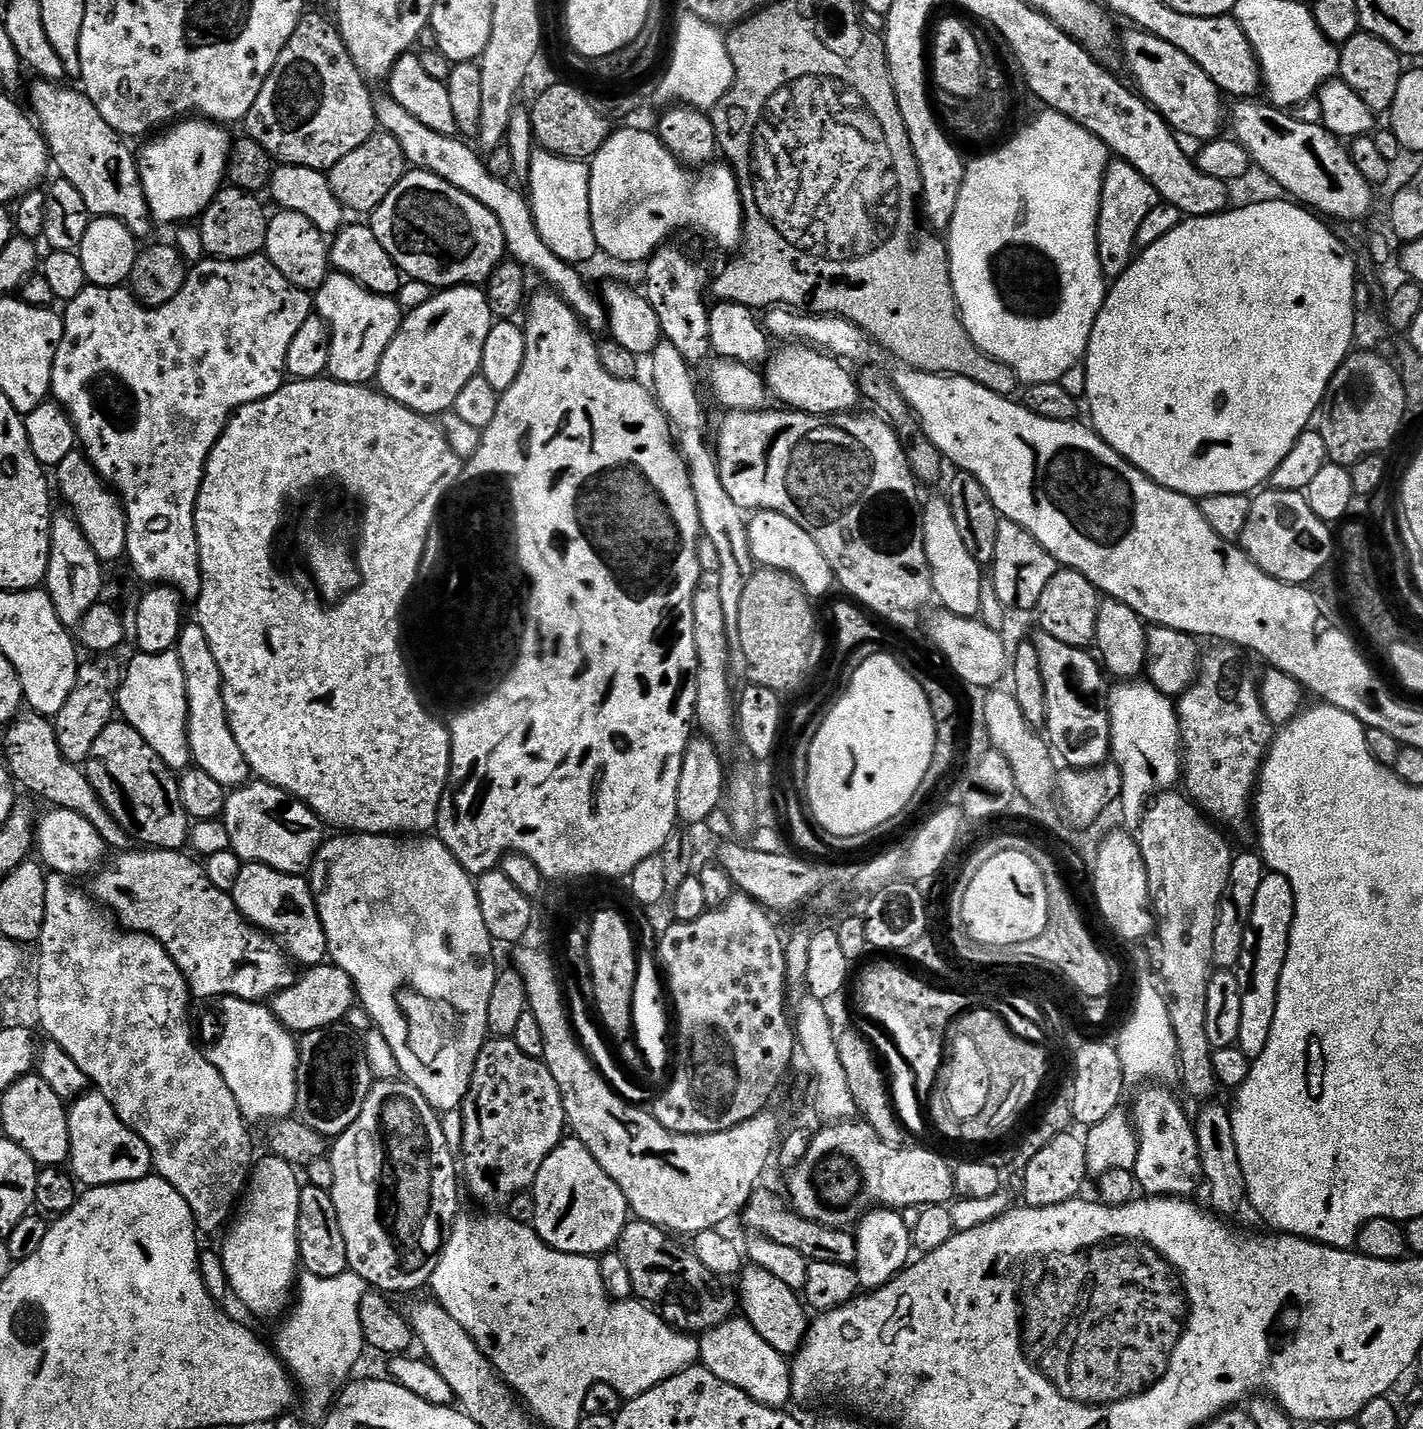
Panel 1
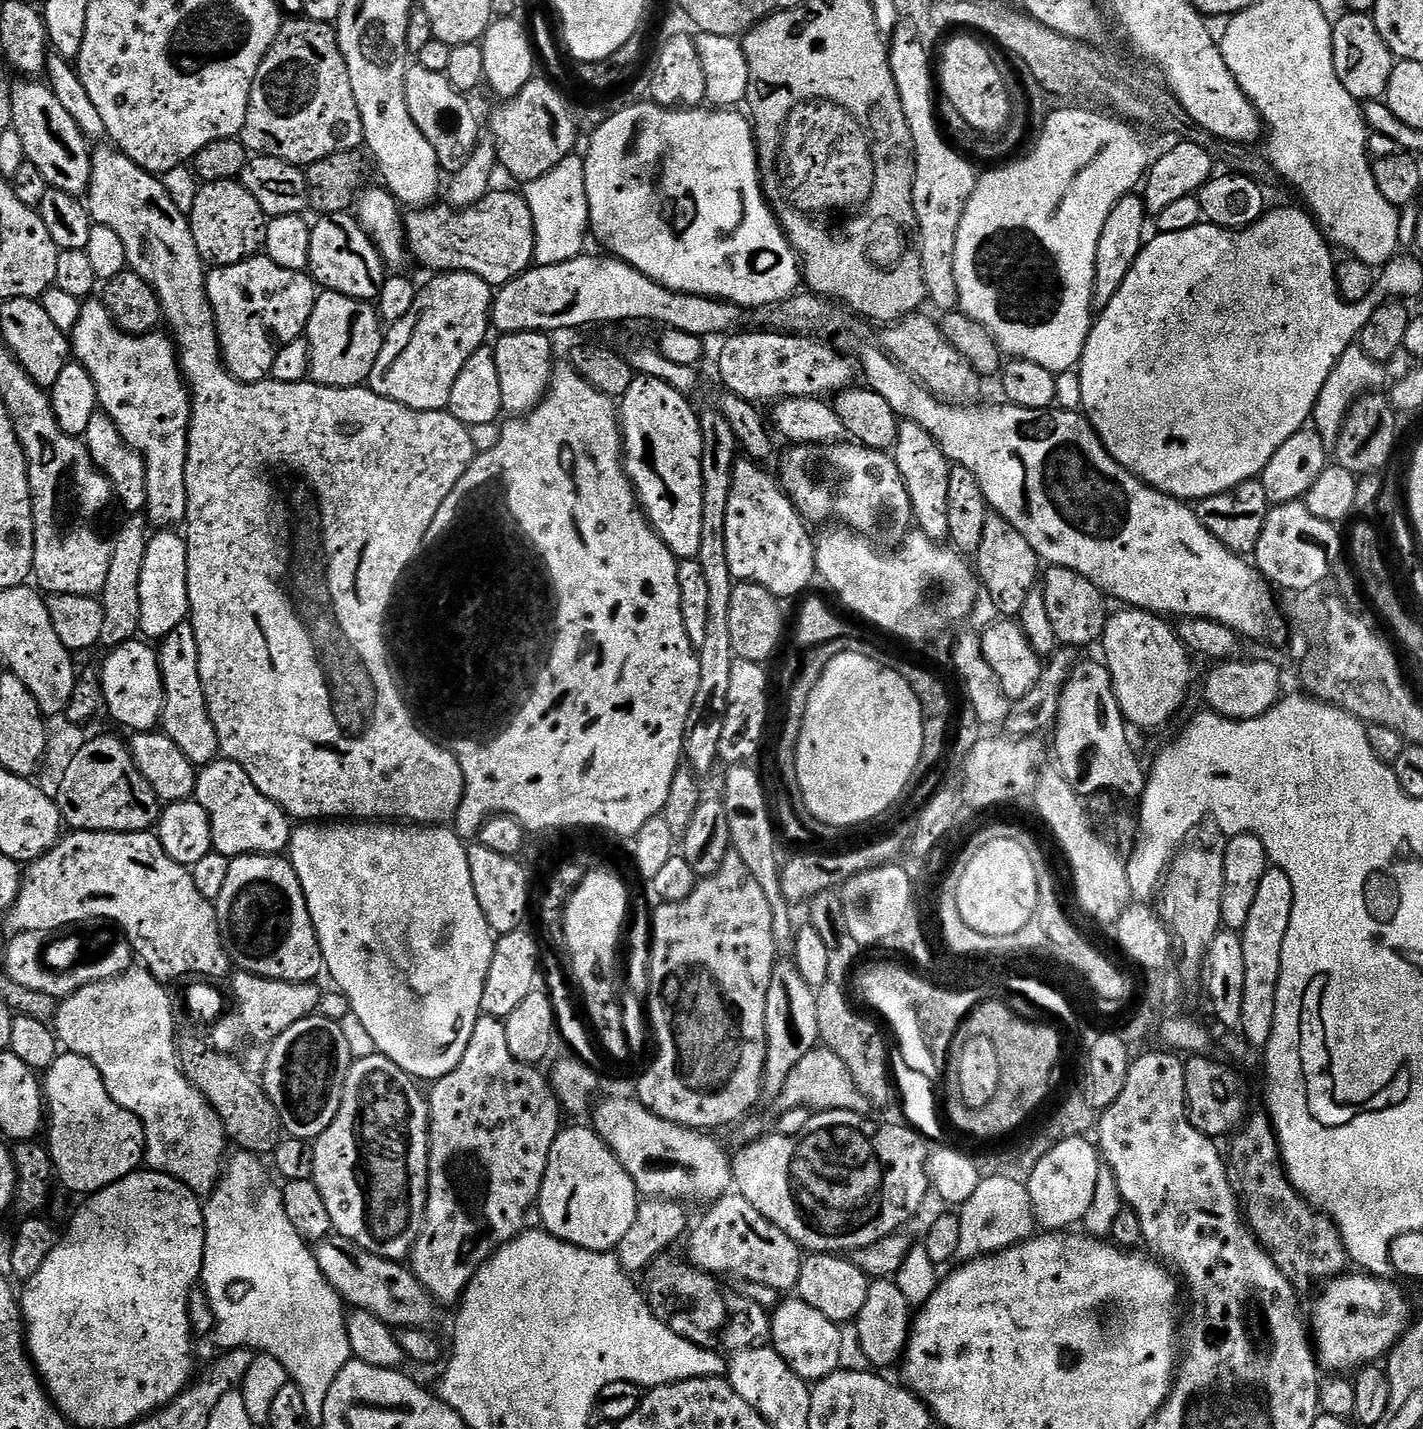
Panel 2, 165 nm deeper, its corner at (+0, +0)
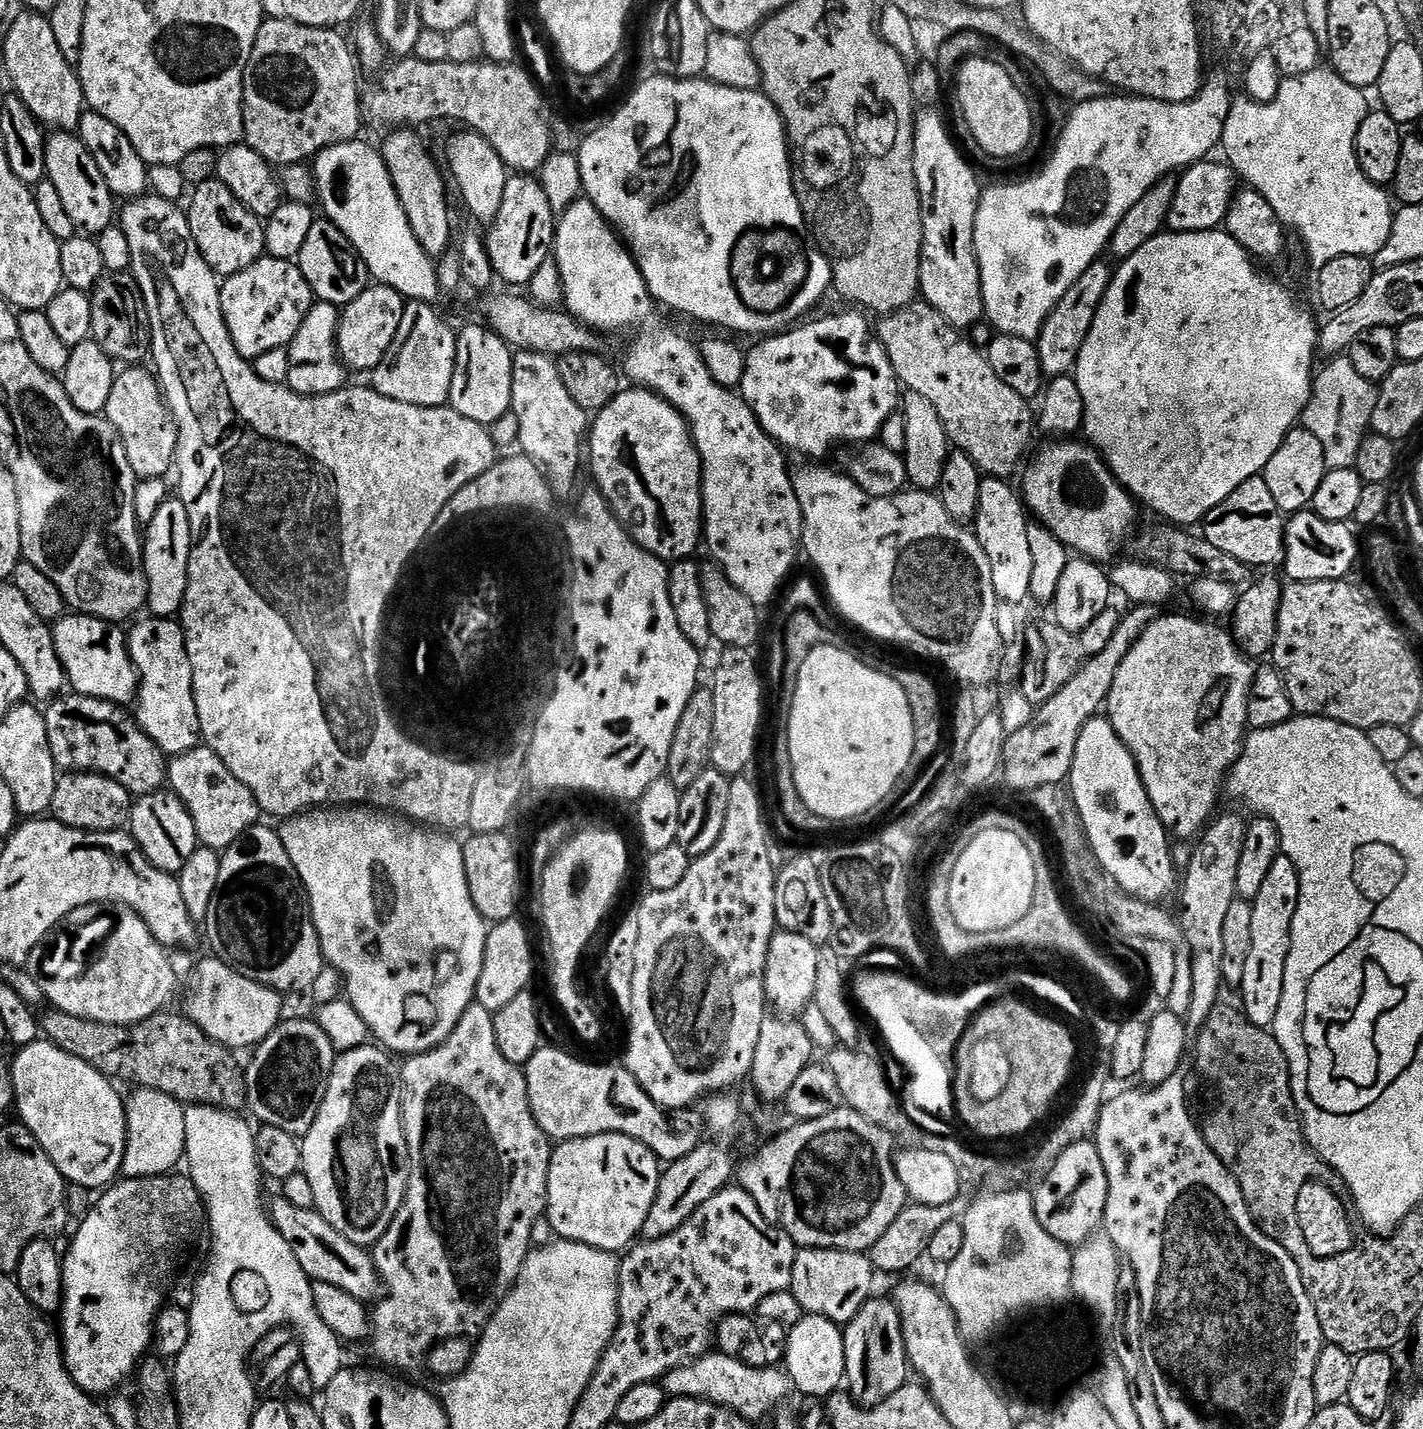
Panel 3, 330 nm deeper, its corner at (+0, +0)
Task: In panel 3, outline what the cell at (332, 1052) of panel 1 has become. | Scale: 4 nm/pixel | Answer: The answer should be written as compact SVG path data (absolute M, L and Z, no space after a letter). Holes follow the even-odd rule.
M285 1019L261 1044L256 1045L251 1053L252 1061L246 1064L244 1081L248 1087L247 1111L252 1111L260 1119L258 1121L261 1125L269 1124L294 1137L304 1137L310 1130L310 1126L314 1126L316 1115L328 1089L328 1079L337 1055L330 1038L326 1038L326 1030L322 1030L322 1026L317 1024L315 1019Z

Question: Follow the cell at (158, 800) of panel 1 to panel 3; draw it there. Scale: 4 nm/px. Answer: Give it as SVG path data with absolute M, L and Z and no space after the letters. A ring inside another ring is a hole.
M65 772L56 781L50 816L67 828L83 832L114 832L129 823L133 803L132 793L109 776L98 772Z

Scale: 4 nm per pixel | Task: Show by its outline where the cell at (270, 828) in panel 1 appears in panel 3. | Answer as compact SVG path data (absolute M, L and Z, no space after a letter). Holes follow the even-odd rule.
M207 746L171 757L166 764L166 784L186 806L190 818L194 818L196 838L203 847L226 849L261 819L254 794L230 774L222 758Z

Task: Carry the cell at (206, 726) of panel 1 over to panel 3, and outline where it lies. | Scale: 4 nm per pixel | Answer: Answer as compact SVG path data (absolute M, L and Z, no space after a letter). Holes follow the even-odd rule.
M147 618L136 624L126 636L128 653L132 656L132 664L136 667L136 675L140 678L138 695L134 701L134 719L140 729L164 751L165 757L181 756L190 750L201 747L200 723L198 710L192 693L192 667L186 650L184 628L176 618Z

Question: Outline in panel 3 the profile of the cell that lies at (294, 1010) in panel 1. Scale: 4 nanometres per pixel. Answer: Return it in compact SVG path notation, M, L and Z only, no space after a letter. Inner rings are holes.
M215 958L207 959L197 966L196 973L192 976L188 1001L185 1002L183 1011L210 1040L218 1042L222 1047L229 1050L255 1049L282 1022L285 997L265 984L238 974L238 970L226 966L226 962Z

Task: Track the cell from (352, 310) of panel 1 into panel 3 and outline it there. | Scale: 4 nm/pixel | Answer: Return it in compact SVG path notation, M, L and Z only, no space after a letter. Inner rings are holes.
M313 303L306 314L302 326L298 326L298 334L294 334L292 343L288 345L288 382L287 387L299 396L325 396L345 387L346 369L336 351L336 331L340 325L341 309L335 304Z

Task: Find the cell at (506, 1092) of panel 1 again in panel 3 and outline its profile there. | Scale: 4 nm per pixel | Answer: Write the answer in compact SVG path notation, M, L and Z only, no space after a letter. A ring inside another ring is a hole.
M474 1002L462 1014L458 1026L454 1026L454 1030L450 1034L450 1038L446 1038L446 1042L442 1042L437 1048L431 1048L428 1052L423 1052L417 1056L407 1057L400 1068L400 1084L404 1087L404 1097L402 1098L402 1122L404 1123L404 1133L406 1134L406 1146L408 1147L408 1185L406 1186L406 1198L404 1199L403 1206L398 1210L394 1222L390 1222L386 1234L382 1234L382 1238L371 1249L372 1260L376 1263L376 1269L380 1275L380 1283L384 1293L382 1298L375 1301L374 1307L376 1307L376 1309L373 1307L370 1312L370 1341L372 1340L373 1354L376 1355L382 1363L389 1364L389 1366L384 1366L387 1366L392 1370L400 1370L396 1368L416 1368L419 1364L421 1367L421 1365L427 1361L430 1349L434 1347L434 1345L442 1343L444 1340L449 1340L455 1336L466 1336L469 1338L479 1337L480 1333L484 1331L484 1327L490 1322L492 1315L496 1313L496 1309L499 1308L500 1303L504 1301L504 1297L507 1296L508 1291L516 1285L518 1274L526 1262L530 1249L533 1247L533 1242L531 1240L531 1226L534 1225L534 1222L538 1222L548 1210L548 1179L550 1178L550 1162L552 1161L554 1148L550 1143L549 1136L540 1129L538 1122L534 1118L534 1114L530 1110L530 1098L528 1097L528 1087L526 1086L523 1067L514 1062L510 1062L506 1058L506 1054L502 1054L502 1050L498 1050L498 1036L494 1034L495 1021L496 1017L494 1013L490 1010L486 1010L486 1006Z

